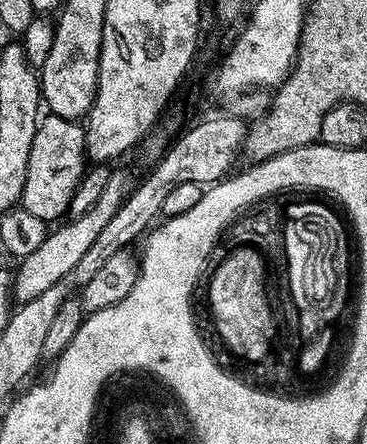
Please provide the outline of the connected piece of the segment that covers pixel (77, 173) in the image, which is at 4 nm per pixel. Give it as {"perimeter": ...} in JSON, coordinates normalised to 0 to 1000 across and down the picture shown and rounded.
{"perimeter":[[[131,261],[93,297],[93,324],[82,324],[82,369],[71,378],[71,423],[60,423],[54,464],[104,486],[104,495],[142,505],[177,489],[191,450],[234,390],[229,295],[232,286],[215,273]]]}

